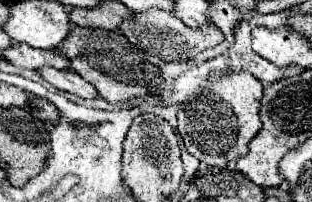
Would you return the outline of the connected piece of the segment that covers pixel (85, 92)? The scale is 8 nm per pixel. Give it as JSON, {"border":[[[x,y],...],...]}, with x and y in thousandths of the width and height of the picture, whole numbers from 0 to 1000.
{"border":[[[135,337],[128,366],[147,406],[160,406],[173,436],[186,436],[199,455],[224,455],[224,465],[256,475],[256,485],[314,485],[308,436],[231,347],[199,356],[199,347],[179,347],[179,337]]]}

